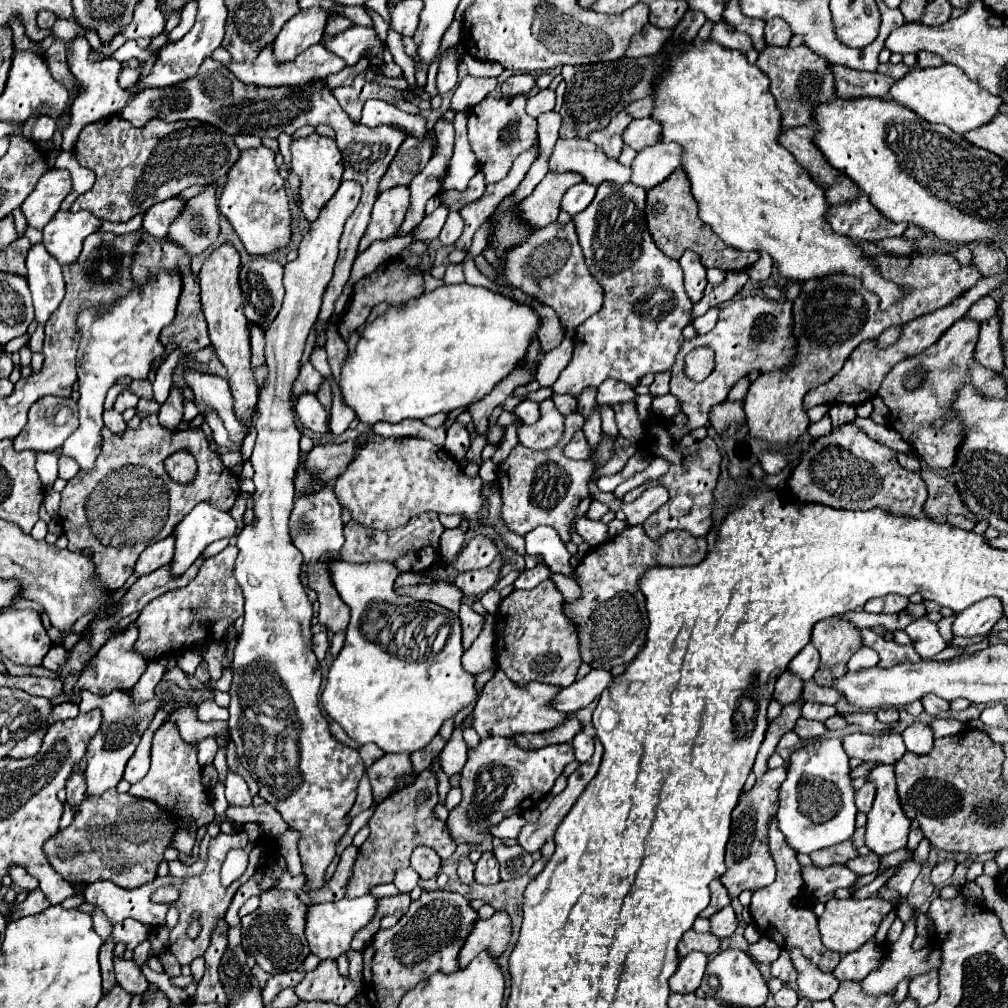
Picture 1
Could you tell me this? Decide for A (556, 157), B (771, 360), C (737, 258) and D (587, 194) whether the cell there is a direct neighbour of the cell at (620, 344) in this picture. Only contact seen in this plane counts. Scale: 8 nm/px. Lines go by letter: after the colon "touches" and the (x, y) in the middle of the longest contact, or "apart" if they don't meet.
A: touches (607, 182)
B: touches (675, 354)
C: touches (650, 233)
D: touches (589, 204)

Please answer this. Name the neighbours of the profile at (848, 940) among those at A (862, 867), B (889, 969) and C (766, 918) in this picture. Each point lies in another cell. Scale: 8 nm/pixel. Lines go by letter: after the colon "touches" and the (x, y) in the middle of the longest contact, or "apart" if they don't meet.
A: apart
B: apart
C: touches (822, 941)

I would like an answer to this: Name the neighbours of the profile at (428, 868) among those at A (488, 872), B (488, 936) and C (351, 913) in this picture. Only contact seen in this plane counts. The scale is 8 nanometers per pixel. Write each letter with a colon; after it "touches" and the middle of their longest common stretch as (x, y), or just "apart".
A: apart
B: apart
C: apart

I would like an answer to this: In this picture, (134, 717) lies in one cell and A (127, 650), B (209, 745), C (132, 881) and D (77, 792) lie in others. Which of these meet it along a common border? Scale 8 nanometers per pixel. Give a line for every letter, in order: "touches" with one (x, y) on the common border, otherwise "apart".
A: touches (114, 691)
B: apart
C: touches (102, 793)
D: touches (85, 779)

